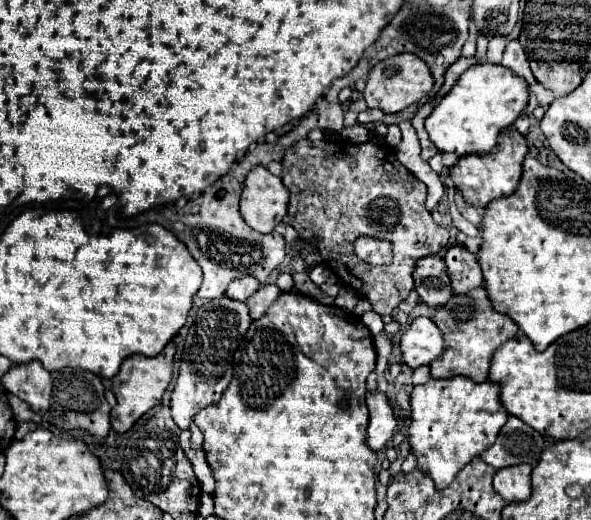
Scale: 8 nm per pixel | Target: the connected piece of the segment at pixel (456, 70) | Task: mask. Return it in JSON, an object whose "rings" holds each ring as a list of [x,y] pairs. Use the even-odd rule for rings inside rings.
{"rings":[[[469,57],[469,59],[459,59],[457,63],[453,63],[449,69],[447,69],[447,73],[451,73],[453,75],[453,79],[457,79],[469,65],[475,65],[477,63],[477,59],[475,57]]]}

